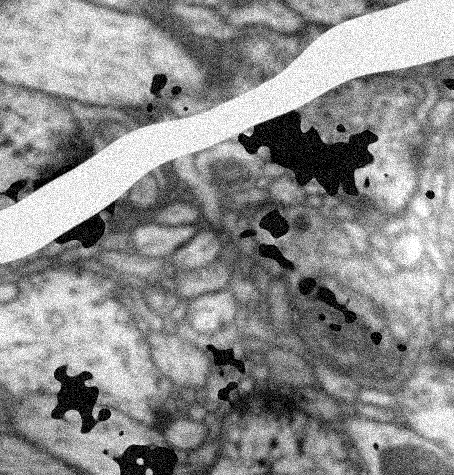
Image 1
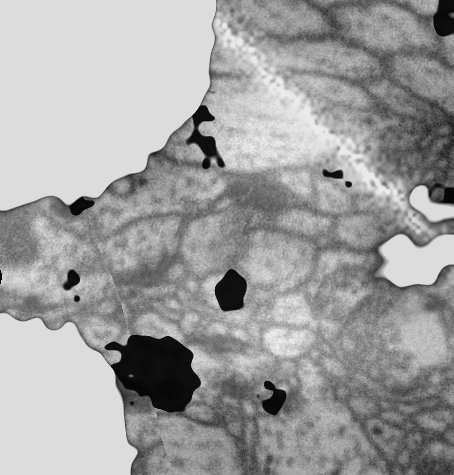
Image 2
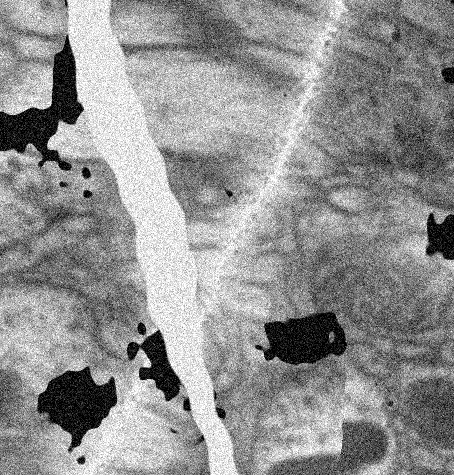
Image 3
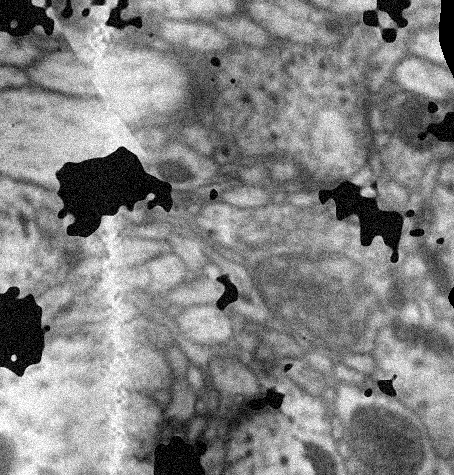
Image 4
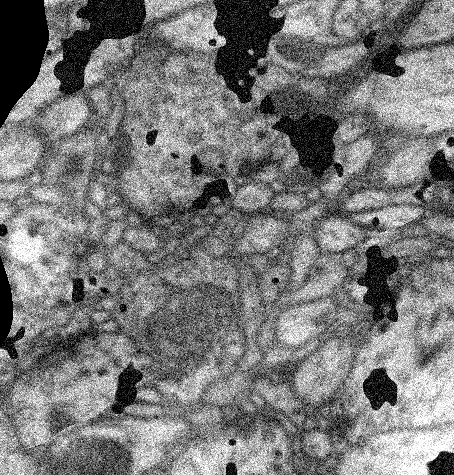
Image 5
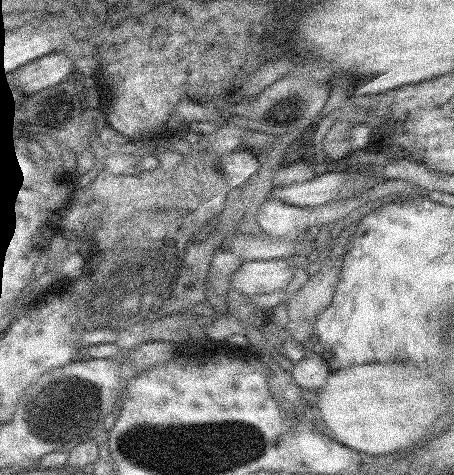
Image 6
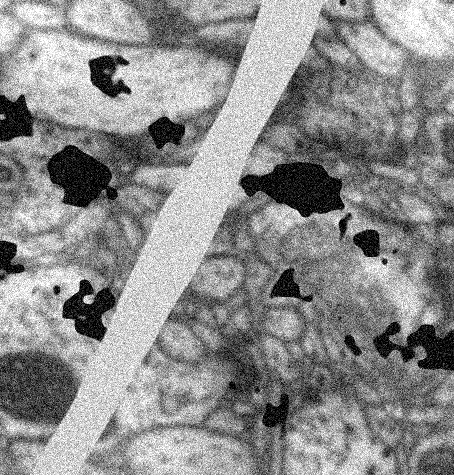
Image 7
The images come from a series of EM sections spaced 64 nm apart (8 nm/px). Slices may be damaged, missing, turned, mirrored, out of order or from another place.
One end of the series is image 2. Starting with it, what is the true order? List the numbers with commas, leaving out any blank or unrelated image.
2, 7, 3, 4, 6, 1, 5

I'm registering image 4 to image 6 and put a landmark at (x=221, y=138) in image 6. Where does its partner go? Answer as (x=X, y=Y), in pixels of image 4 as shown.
(x=242, y=193)

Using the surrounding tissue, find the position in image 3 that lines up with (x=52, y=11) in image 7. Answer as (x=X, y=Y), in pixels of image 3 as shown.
(x=57, y=46)

